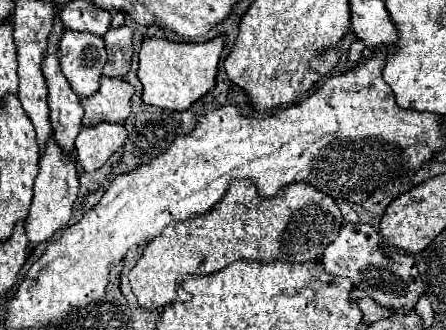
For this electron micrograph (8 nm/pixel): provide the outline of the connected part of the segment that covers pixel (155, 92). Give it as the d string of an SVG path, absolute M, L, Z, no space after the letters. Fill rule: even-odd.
M219 35L205 43L173 43L159 37L145 39L139 49L137 79L143 85L141 101L167 111L187 111L197 99L215 87L217 63L227 37Z

